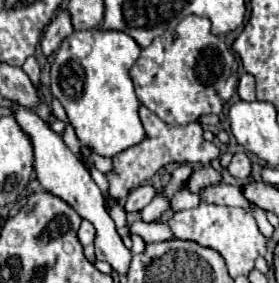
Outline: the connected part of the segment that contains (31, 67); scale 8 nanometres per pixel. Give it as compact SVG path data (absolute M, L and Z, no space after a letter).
M28 57L28 59L24 61L22 69L24 69L24 73L30 77L30 81L32 81L34 85L40 83L40 65L38 65L36 57Z

